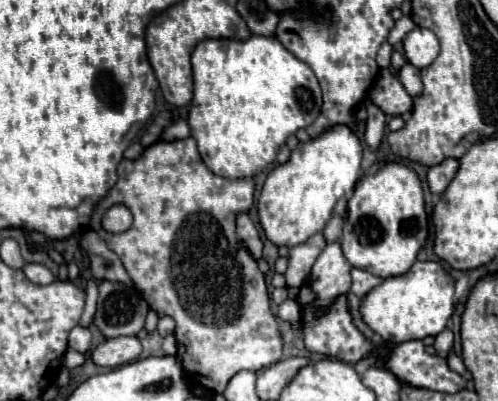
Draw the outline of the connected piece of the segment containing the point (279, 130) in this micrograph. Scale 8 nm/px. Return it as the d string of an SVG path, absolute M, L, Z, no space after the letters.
M250 36L246 42L240 42L240 40L204 40L200 42L194 52L192 52L192 72L194 72L194 98L192 98L192 104L190 104L190 114L188 114L188 124L190 124L190 130L192 130L192 138L198 142L198 152L204 160L204 164L218 176L224 176L224 178L252 178L256 176L258 172L266 170L274 160L276 160L276 154L278 150L286 144L288 136L296 134L296 130L300 128L306 128L310 126L320 110L322 110L322 92L320 92L320 86L318 86L318 80L316 76L312 74L310 66L300 62L292 52L288 52L278 38L264 38L264 36Z

